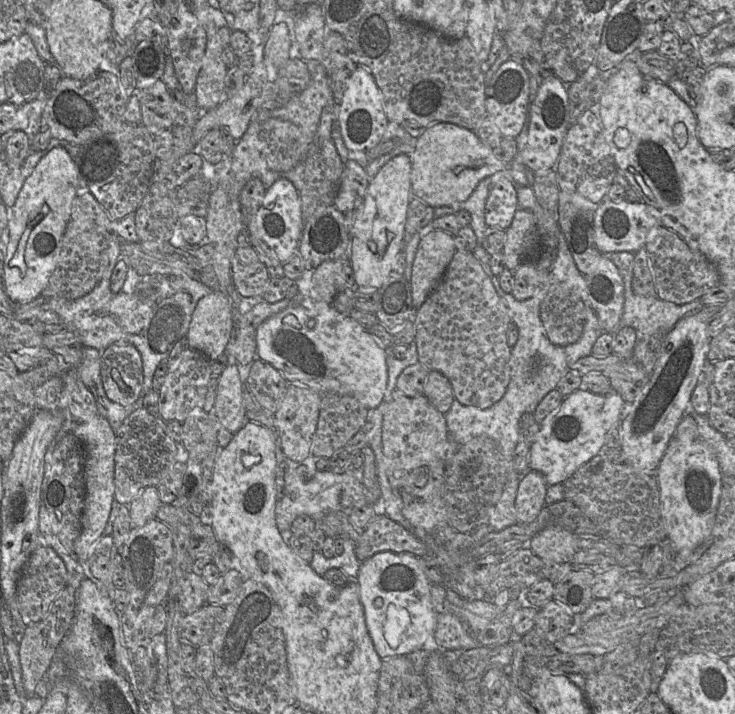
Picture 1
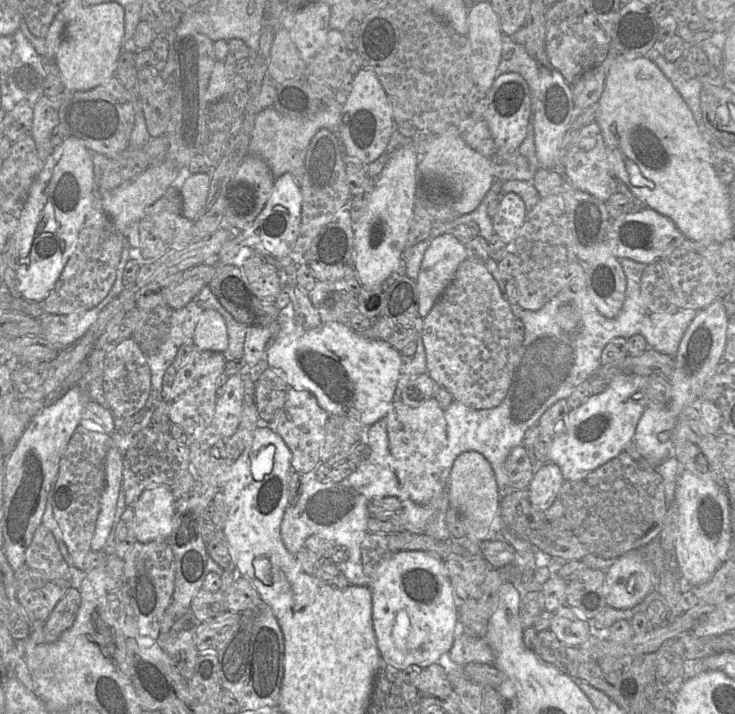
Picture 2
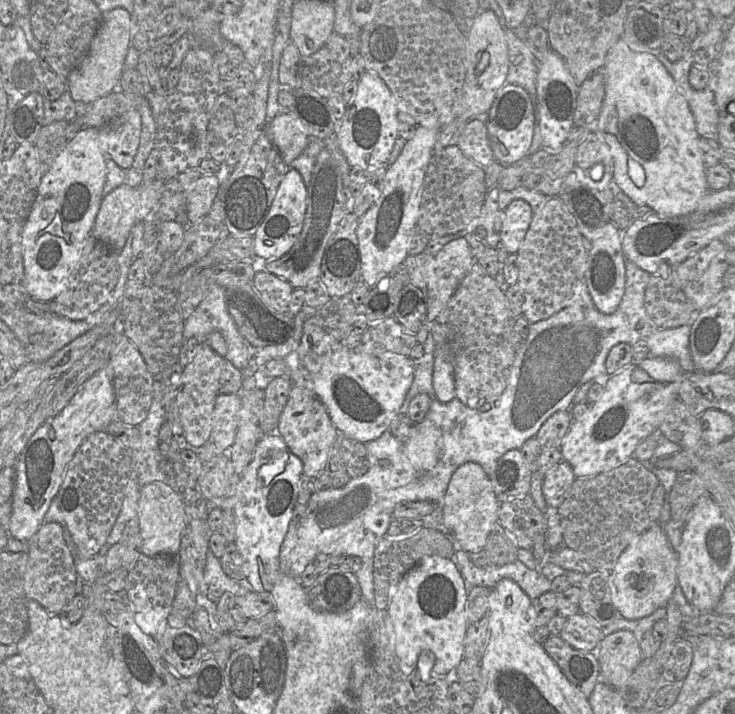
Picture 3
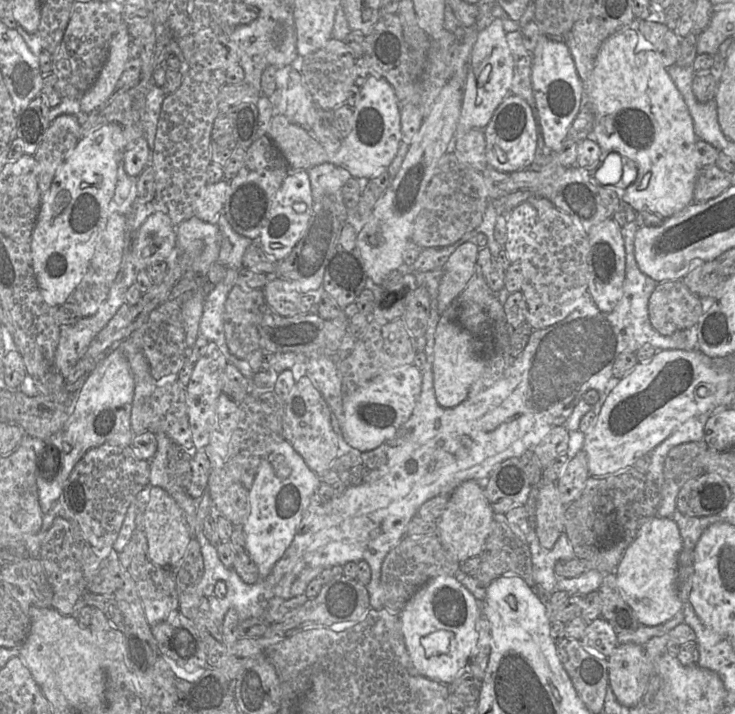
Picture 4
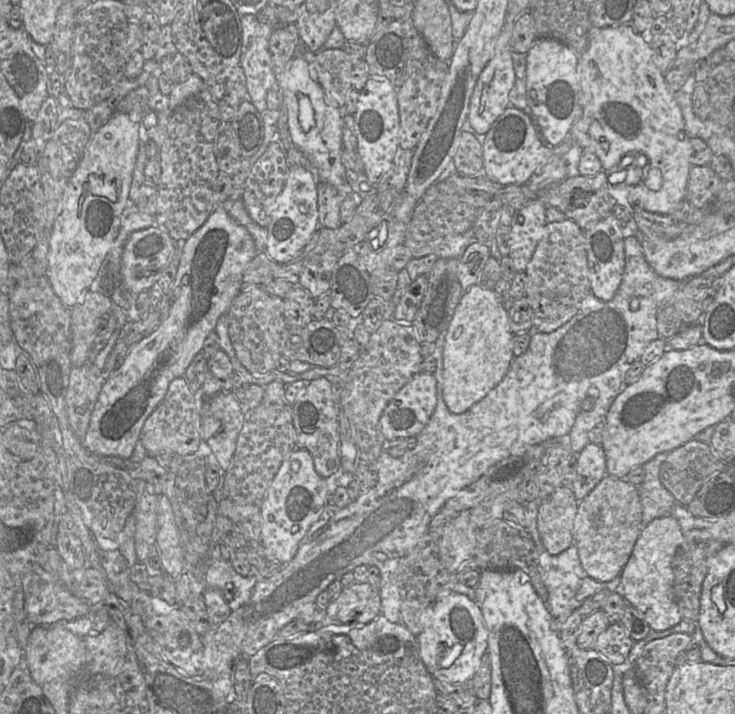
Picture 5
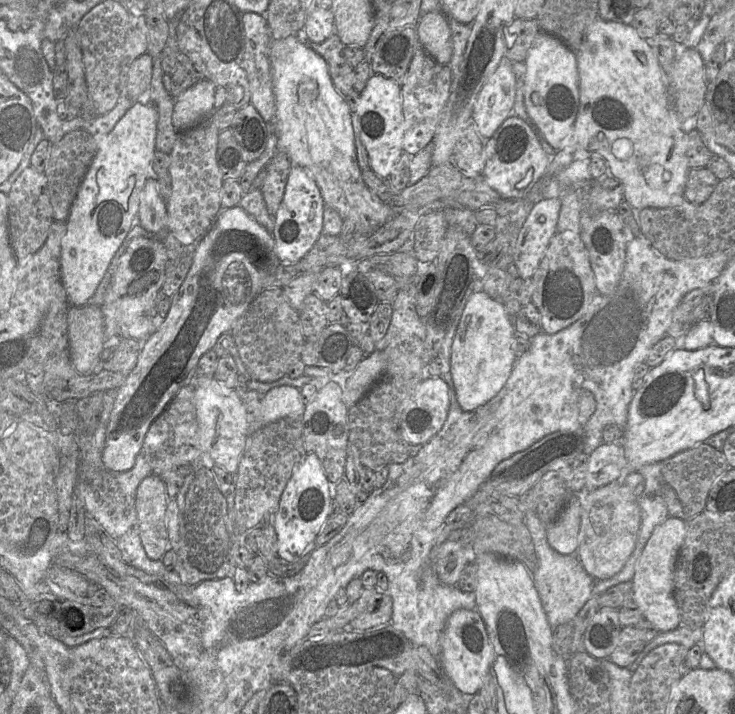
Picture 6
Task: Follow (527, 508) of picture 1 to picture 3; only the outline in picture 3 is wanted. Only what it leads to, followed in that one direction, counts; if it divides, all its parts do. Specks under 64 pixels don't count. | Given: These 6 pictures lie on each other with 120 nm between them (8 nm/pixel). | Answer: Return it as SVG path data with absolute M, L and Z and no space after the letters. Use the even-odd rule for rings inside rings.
M562 461L553 467L544 477L542 493L548 507L558 509L569 492L576 476L571 465Z

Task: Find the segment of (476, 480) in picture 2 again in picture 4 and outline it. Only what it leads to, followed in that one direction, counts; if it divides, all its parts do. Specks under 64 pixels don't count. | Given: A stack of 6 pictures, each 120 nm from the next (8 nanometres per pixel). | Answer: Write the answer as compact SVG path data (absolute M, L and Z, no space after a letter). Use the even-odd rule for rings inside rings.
M467 480L449 495L446 508L438 519L437 535L444 548L462 563L471 557L480 556L494 519L495 515L484 495L484 489L477 481Z

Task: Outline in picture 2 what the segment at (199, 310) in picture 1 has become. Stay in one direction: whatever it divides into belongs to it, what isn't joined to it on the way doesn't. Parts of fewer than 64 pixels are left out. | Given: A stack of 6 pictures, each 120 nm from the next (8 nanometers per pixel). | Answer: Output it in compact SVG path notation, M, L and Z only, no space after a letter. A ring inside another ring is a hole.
M216 310L204 311L192 340L197 349L224 354L228 348L228 331L223 316Z

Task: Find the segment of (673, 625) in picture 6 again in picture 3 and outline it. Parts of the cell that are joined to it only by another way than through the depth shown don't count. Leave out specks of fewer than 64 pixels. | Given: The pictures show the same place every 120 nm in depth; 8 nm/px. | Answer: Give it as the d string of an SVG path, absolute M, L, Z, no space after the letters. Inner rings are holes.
M652 525L630 542L610 572L615 607L627 619L641 619L665 607L678 585L677 567L678 555L670 545L663 525Z

